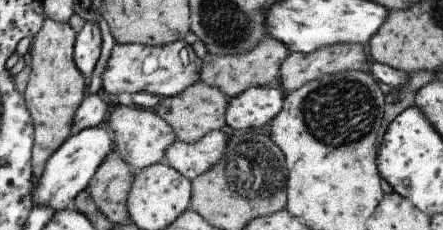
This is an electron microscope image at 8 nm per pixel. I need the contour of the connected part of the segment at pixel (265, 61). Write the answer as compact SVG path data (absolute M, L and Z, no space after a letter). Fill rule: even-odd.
M263 35L247 52L225 56L206 53L200 59L198 80L207 86L218 88L227 98L237 96L249 87L279 87L279 65L288 54L289 51L282 42Z

